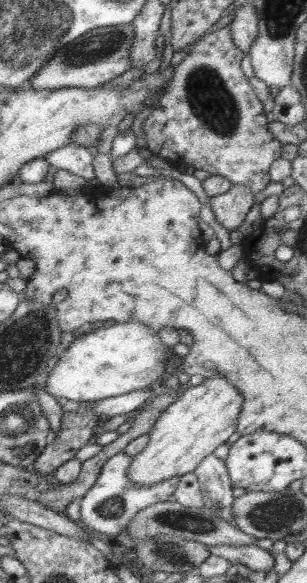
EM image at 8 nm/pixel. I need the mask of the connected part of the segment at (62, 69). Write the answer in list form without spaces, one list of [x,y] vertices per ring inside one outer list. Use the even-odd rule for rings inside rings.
[[[117,25],[97,28],[77,37],[75,41],[64,45],[51,61],[46,61],[29,81],[34,90],[58,90],[78,87],[94,88],[103,86],[111,79],[119,77],[132,68],[130,49],[134,42],[132,25]]]

